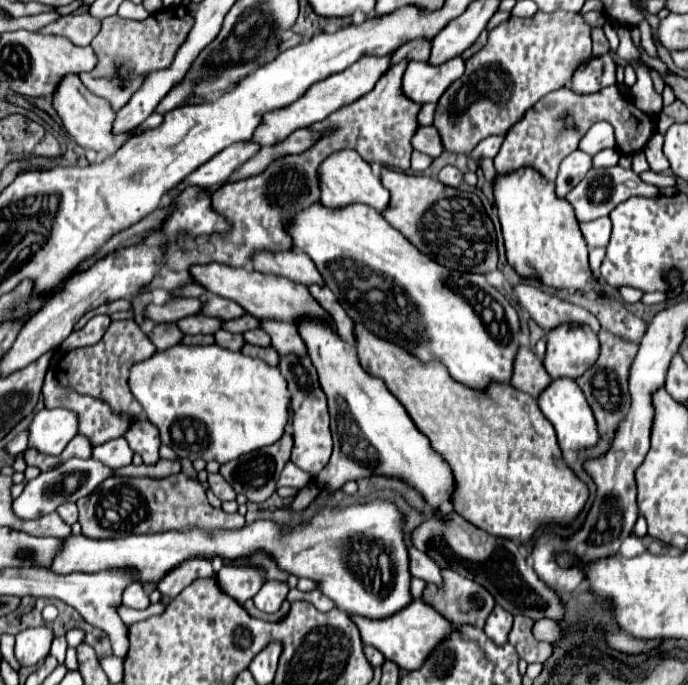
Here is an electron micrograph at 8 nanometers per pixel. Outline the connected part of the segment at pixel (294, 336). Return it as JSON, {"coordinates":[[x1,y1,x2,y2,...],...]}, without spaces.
{"coordinates":[[261,319,261,325,271,335,273,347,277,349,279,355,297,355,297,357,307,355,305,341,301,339,295,325,283,321,271,321,271,319]]}

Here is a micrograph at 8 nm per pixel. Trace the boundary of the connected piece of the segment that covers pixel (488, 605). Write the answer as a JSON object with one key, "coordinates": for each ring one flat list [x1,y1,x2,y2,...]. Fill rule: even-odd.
{"coordinates":[[443,569,441,571,443,575,443,583,441,585,435,585,435,583,427,583,425,589,423,589,423,601,429,603,433,609,437,609,445,619,449,619,451,623,457,623,457,625,473,625,477,629,483,629,485,625,485,619,487,615,493,611,495,607,495,601,493,601,493,595,483,589,479,583,471,581,471,579,465,579,461,575,457,575,455,571,449,571,449,569]]}

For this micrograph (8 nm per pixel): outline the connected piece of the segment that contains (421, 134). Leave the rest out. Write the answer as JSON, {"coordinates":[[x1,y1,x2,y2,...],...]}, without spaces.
{"coordinates":[[421,125,415,131,415,135,411,139,411,145,413,145,413,149,417,149,417,151,433,157,433,159,443,153,443,145,439,143,439,133,435,131,433,125,429,125,429,127]]}

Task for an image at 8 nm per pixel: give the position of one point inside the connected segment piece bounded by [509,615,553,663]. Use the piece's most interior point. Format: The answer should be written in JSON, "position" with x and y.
{"position":[533,651]}

